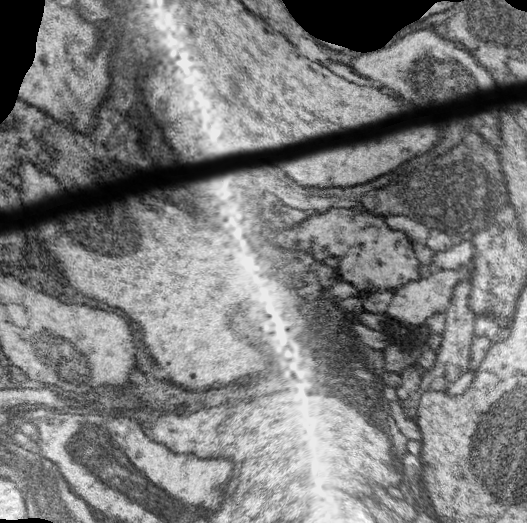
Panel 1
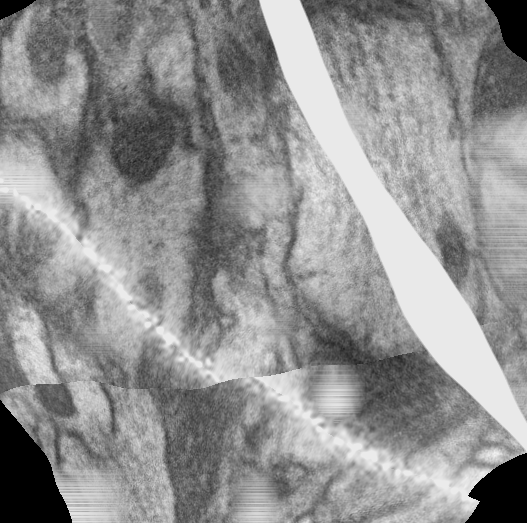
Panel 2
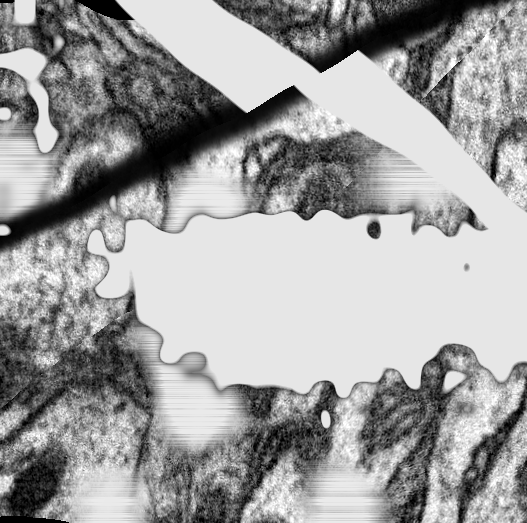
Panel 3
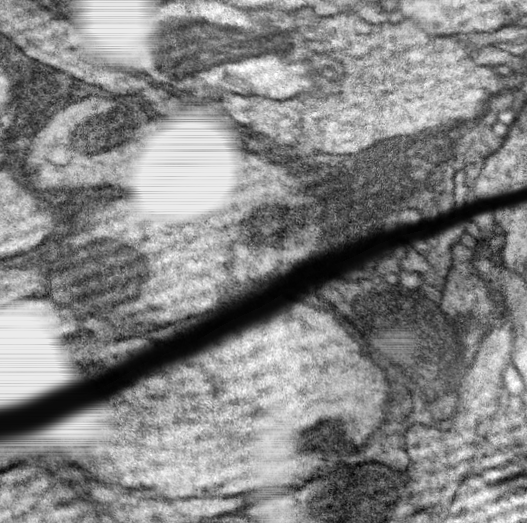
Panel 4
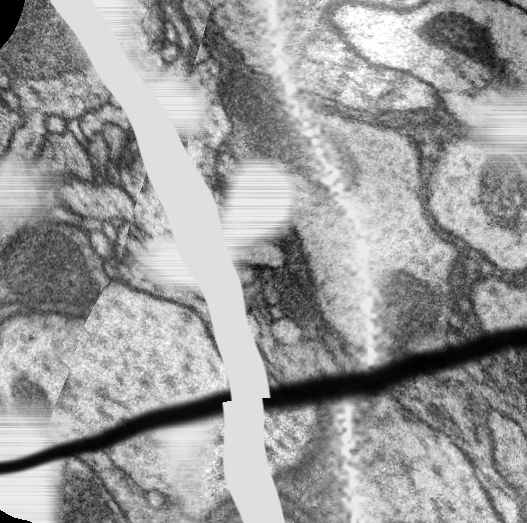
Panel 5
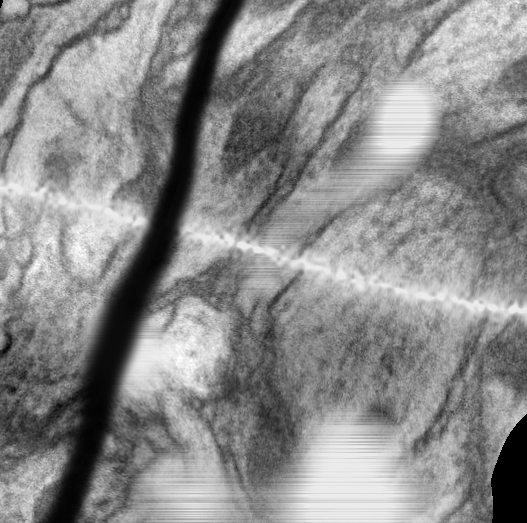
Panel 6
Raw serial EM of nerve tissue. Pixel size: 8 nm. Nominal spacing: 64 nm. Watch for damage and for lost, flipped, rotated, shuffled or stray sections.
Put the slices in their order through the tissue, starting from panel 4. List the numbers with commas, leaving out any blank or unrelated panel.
4, 1, 2, 5, 6, 3

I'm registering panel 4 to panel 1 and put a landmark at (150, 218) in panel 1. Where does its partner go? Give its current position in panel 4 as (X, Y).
(158, 298)

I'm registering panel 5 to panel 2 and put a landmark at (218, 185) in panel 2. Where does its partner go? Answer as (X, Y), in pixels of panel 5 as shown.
(326, 340)

